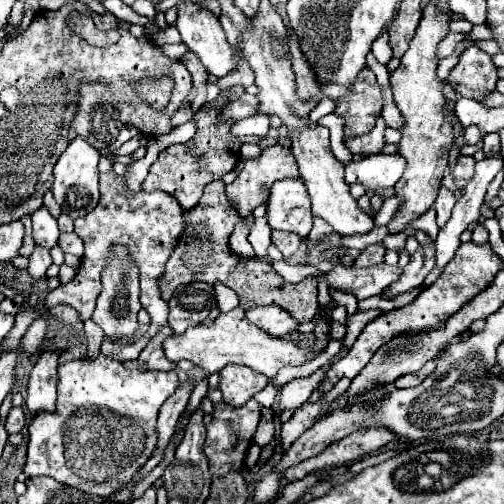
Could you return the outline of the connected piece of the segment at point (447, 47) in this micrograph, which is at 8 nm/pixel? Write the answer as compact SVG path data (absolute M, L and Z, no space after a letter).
M448 32L448 34L442 38L442 42L438 44L436 58L446 58L446 56L450 56L450 54L456 50L456 46L458 46L464 38L466 38L464 34L458 34L458 32Z

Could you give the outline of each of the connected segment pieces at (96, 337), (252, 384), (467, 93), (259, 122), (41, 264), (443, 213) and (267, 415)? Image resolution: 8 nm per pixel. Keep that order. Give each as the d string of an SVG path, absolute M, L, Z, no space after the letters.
M91 319L84 321L84 332L86 332L86 340L88 340L88 356L96 358L100 354L100 344L104 340L104 332Z
M228 366L228 368L224 368L220 372L220 384L218 384L218 388L222 390L224 402L228 402L230 406L240 408L256 392L260 392L268 382L270 380L264 374L254 372L252 368Z
M474 44L462 54L458 66L448 76L448 84L452 84L458 98L472 98L476 102L482 102L484 96L496 88L496 80L492 56Z
M248 116L248 118L242 118L238 120L234 126L232 126L232 134L234 136L244 136L254 134L256 136L265 136L269 130L269 120L266 120L266 116Z
M36 246L32 256L30 256L30 264L28 264L28 272L32 278L46 278L46 270L52 266L52 258L50 258L50 252L48 248L40 248Z
M442 186L442 188L440 188L440 194L438 194L436 202L434 202L436 222L438 222L438 226L440 226L440 228L442 228L442 226L448 222L448 218L450 218L450 212L452 212L454 204L456 204L454 194L452 194L448 188L444 188L444 186Z
M264 408L262 412L262 420L258 424L258 430L254 434L254 442L258 446L266 446L274 436L274 418L272 418L272 412L268 408Z

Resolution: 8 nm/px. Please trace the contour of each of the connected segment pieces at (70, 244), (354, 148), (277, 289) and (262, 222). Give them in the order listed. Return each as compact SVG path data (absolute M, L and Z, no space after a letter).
M74 232L72 234L60 234L58 246L62 248L62 252L70 252L74 256L82 256L82 252L84 252L84 244Z
M381 115L378 116L376 126L372 132L362 134L362 136L348 136L344 138L344 146L352 152L352 154L378 154L382 144L384 144L384 120Z
M222 180L208 184L204 188L204 194L202 194L198 206L184 214L186 228L184 228L170 260L166 262L166 272L158 280L162 298L170 300L172 292L180 284L190 284L194 280L208 282L208 284L222 282L224 286L232 288L238 294L240 306L244 310L248 310L250 306L276 304L276 306L284 308L286 312L290 312L290 316L294 316L300 324L312 320L312 316L316 314L316 304L318 304L318 298L316 298L318 290L316 290L314 276L308 276L298 284L290 284L280 274L276 274L270 268L270 264L260 262L258 258L240 258L240 256L232 254L232 250L228 248L228 238L234 230L234 224L238 222L238 214L230 206L224 188L226 188L226 184Z
M266 216L254 220L254 226L252 226L252 230L250 230L248 240L250 240L252 248L256 250L256 256L258 256L258 258L268 258L266 248L272 244L272 240L270 240L270 226L268 226Z

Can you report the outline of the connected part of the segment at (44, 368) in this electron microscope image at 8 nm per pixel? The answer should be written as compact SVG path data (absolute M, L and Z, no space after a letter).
M52 350L42 352L38 364L30 372L26 406L32 416L40 412L56 412L56 384L58 384L58 354Z

